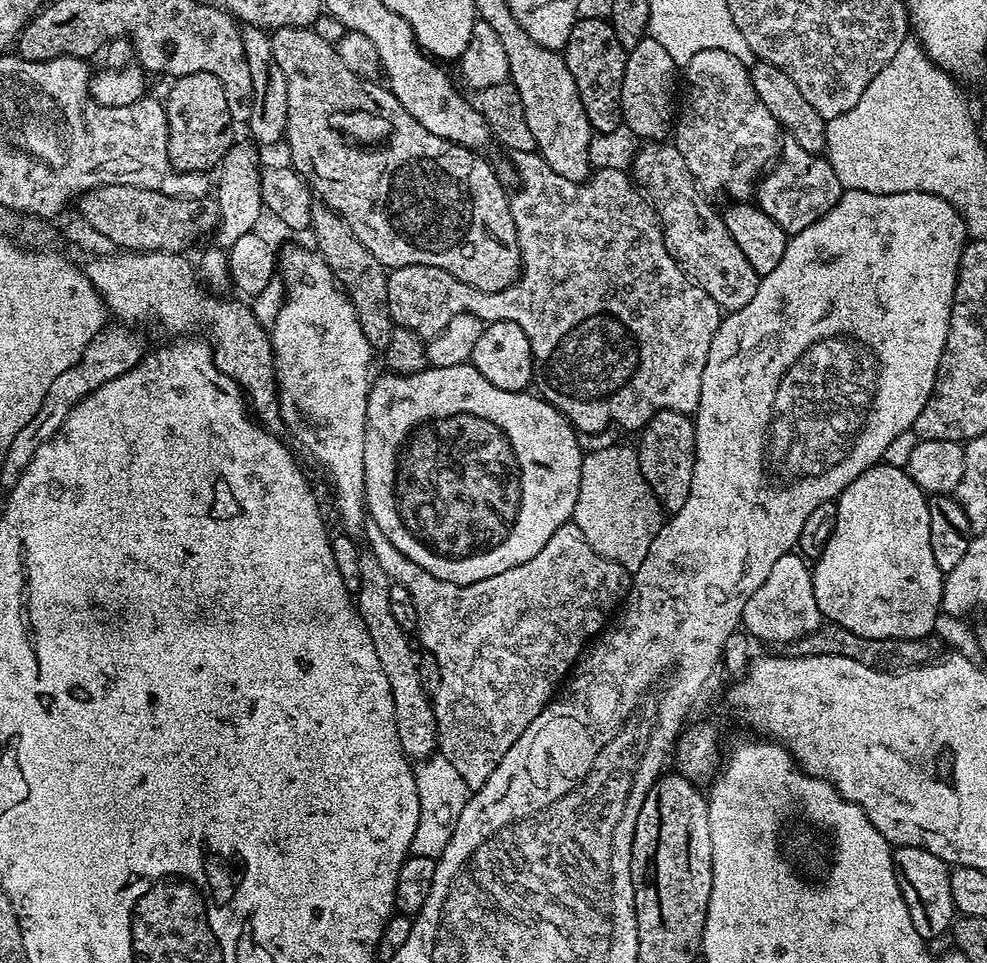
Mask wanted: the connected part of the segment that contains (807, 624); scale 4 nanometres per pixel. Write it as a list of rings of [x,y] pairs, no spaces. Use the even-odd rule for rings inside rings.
[[[795,551],[787,552],[785,556],[778,558],[778,562],[774,562],[770,574],[766,574],[766,582],[762,582],[762,586],[758,586],[758,590],[754,590],[750,598],[746,598],[746,606],[742,610],[743,631],[753,641],[765,640],[768,644],[781,644],[781,646],[793,644],[798,638],[808,636],[814,630],[818,630],[821,623],[822,617],[814,602],[814,586],[809,561]]]

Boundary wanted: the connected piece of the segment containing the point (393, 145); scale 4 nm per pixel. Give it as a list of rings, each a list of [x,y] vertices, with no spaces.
[[[286,26],[275,29],[271,33],[274,59],[278,62],[279,69],[282,70],[283,77],[286,78],[287,103],[288,107],[288,127],[286,133],[286,143],[288,142],[288,152],[292,155],[291,167],[296,169],[300,177],[308,183],[309,188],[318,197],[319,203],[328,205],[334,209],[339,216],[350,226],[350,230],[382,262],[385,270],[401,268],[402,266],[434,266],[438,270],[446,270],[454,274],[463,284],[468,284],[471,288],[477,288],[483,292],[501,292],[506,290],[520,276],[520,247],[518,246],[518,236],[512,217],[512,206],[509,193],[504,193],[504,184],[496,177],[496,172],[492,169],[492,164],[488,160],[483,160],[479,151],[463,148],[461,144],[450,142],[446,138],[438,138],[438,134],[430,134],[426,126],[422,126],[411,114],[404,109],[402,102],[392,92],[391,88],[376,80],[364,80],[354,70],[346,70],[346,65],[342,63],[342,58],[338,58],[338,50],[335,44],[326,42],[323,38],[318,38],[315,27],[299,28],[298,26]]]

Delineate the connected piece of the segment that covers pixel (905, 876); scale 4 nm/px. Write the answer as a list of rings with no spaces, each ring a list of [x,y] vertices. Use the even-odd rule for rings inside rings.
[[[897,847],[892,853],[892,861],[896,867],[898,886],[902,890],[902,898],[906,898],[906,906],[910,910],[910,919],[914,922],[914,930],[922,934],[925,942],[933,942],[940,935],[951,929],[958,913],[956,903],[950,890],[952,873],[950,866],[942,858],[930,854],[925,848]]]

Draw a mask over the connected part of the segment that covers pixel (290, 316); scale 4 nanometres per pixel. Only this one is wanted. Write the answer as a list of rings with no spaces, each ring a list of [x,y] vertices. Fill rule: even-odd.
[[[288,248],[278,260],[278,272],[284,282],[284,305],[282,310],[278,310],[278,318],[273,322],[270,329],[272,337],[272,352],[276,356],[276,393],[280,399],[280,419],[283,427],[292,431],[292,436],[324,467],[324,472],[328,475],[328,480],[332,483],[332,492],[336,495],[336,512],[340,515],[340,524],[345,533],[356,534],[364,527],[366,519],[366,505],[364,502],[364,491],[366,482],[364,481],[364,451],[366,450],[366,406],[368,405],[368,390],[370,387],[370,377],[372,372],[372,356],[374,350],[362,334],[362,326],[356,317],[354,306],[348,301],[348,295],[344,289],[336,283],[336,275],[330,270],[330,266],[315,251],[307,252],[304,248]]]

